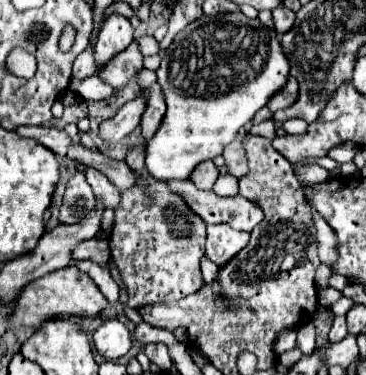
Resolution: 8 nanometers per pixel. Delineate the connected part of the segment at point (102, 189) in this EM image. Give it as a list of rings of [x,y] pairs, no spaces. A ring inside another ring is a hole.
[[[77,165],[77,169],[85,171],[87,179],[89,179],[89,185],[93,187],[93,193],[95,197],[107,207],[107,209],[117,209],[117,193],[121,193],[101,171],[97,169],[91,169],[91,167],[83,167],[83,165]]]

